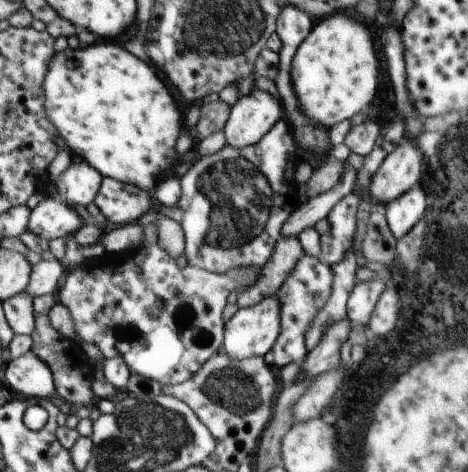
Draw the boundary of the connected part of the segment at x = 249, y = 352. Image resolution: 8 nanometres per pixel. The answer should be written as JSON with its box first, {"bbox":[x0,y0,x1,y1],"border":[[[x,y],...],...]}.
{"bbox":[224,295,282,360],"border":[[[274,295],[266,296],[262,302],[251,307],[242,307],[227,321],[226,341],[224,352],[232,358],[246,360],[250,357],[261,357],[272,348],[272,344],[279,338],[282,332],[281,306],[279,298]]]}

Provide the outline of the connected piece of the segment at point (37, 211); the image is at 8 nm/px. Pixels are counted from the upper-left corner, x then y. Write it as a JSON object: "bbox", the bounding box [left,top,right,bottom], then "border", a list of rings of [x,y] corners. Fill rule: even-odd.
{"bbox":[28,196,83,241],"border":[[[46,196],[31,210],[28,231],[49,241],[74,235],[82,225],[83,217],[74,208],[60,198]]]}

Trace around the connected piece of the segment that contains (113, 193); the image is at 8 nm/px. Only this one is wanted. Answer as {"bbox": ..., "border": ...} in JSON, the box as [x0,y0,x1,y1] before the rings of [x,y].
{"bbox":[93,177,151,227],"border":[[[103,177],[93,201],[109,227],[136,224],[151,207],[150,196],[138,190],[137,186],[108,177]]]}

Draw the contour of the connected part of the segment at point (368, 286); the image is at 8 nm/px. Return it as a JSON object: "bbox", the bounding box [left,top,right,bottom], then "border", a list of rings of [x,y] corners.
{"bbox":[347,280,387,328],"border":[[[381,280],[361,281],[352,289],[347,300],[347,317],[352,323],[367,328],[380,295],[387,284]]]}

